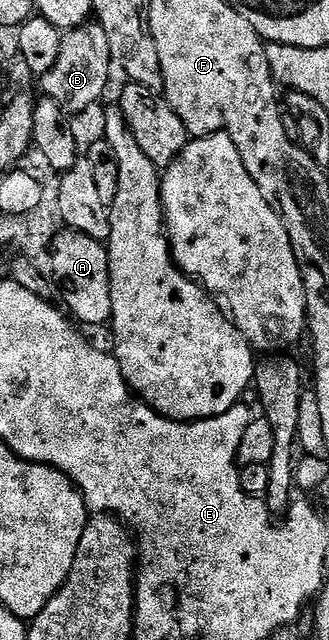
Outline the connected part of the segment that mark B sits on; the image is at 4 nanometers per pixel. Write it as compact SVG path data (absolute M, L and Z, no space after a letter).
M92 20L63 33L60 58L57 59L56 66L39 79L38 84L41 84L42 94L47 99L54 100L63 112L73 116L86 111L101 98L110 80L110 70L112 72L113 68L108 36L104 28L98 25L97 21Z

